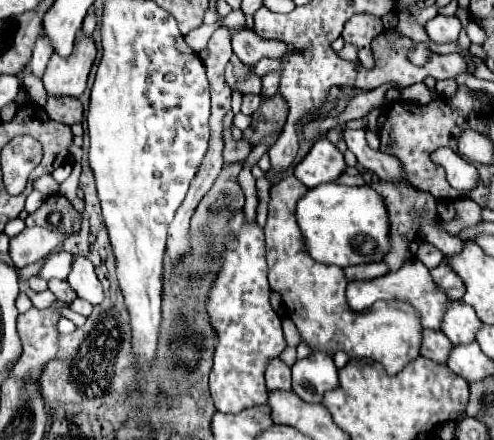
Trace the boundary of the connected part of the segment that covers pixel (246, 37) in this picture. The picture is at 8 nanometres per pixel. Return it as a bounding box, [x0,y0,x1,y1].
[233,27,283,65]

